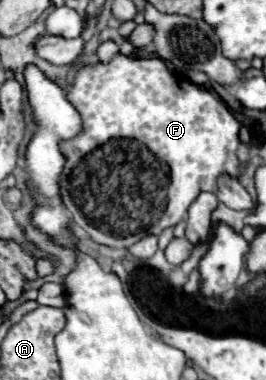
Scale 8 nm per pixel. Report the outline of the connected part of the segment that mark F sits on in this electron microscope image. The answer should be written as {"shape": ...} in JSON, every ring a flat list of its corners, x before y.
{"shape":[[118,52,106,64,104,62,84,64,76,72,74,82,72,82,66,98,78,110,78,114,82,116,82,132,78,136,70,138,70,140,60,142,60,152,66,158,64,170,60,174,60,198,62,198,62,204,66,206,66,210,72,214,74,222,98,244,104,244,104,246,110,246,110,248,130,248,142,236,148,236,148,234,158,236,164,228,178,224,186,216,186,210,188,210,190,202,198,196,198,192,202,192,202,190,214,192,216,190,216,178,220,174,224,174,224,172,226,174,238,174,240,172,238,158,236,158,236,148,240,144,240,140,238,140,240,122,234,118,232,110,212,90,196,86,196,84,192,84,184,78,176,78,166,68,162,58,132,58,132,56,124,56,124,54]]}

